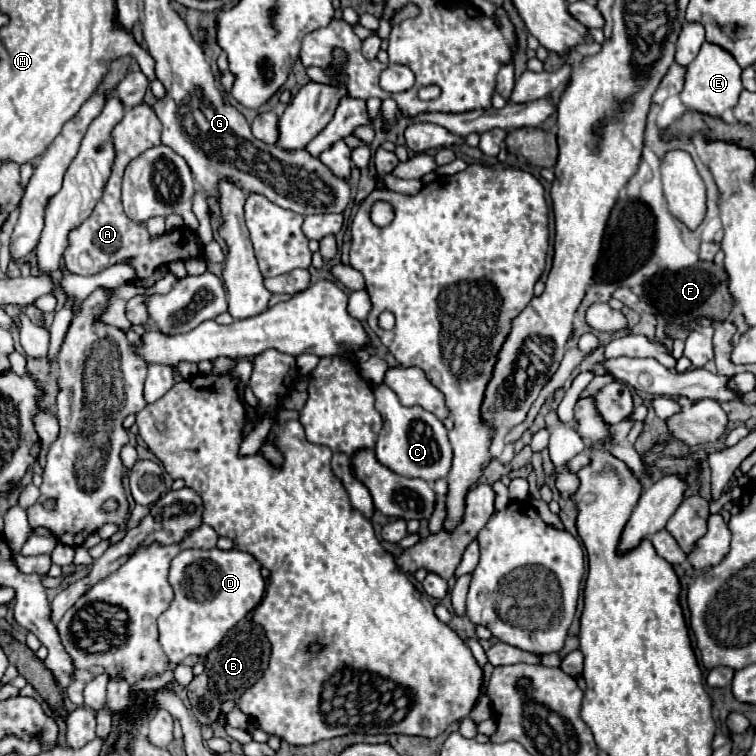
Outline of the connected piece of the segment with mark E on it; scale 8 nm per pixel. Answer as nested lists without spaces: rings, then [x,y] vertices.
[[[704,42],[698,56],[686,68],[684,88],[680,92],[682,104],[688,110],[708,114],[708,116],[714,116],[714,118],[722,118],[726,110],[732,110],[734,104],[738,104],[738,96],[742,92],[740,72],[742,72],[742,68],[738,66],[738,62],[726,50],[722,50],[716,44]]]

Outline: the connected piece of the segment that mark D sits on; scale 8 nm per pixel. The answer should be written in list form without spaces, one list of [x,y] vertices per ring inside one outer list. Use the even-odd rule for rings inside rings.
[[[184,550],[180,552],[170,566],[170,584],[174,588],[174,602],[158,618],[160,644],[172,664],[180,664],[186,656],[198,654],[204,656],[214,650],[226,632],[234,628],[250,610],[254,610],[264,596],[264,578],[260,574],[260,564],[246,552],[240,550]]]

